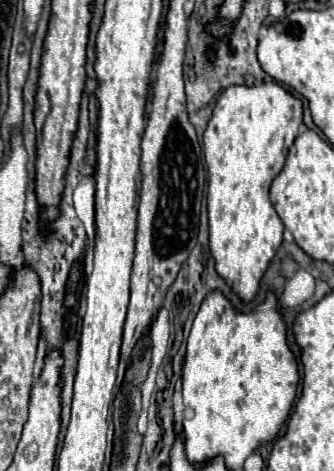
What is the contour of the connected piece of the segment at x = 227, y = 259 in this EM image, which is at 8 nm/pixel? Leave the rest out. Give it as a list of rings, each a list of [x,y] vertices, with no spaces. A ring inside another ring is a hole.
[[[263,82],[259,86],[229,86],[219,96],[203,134],[209,172],[209,248],[217,274],[243,302],[257,296],[259,282],[283,242],[285,228],[269,202],[269,186],[281,172],[301,124],[301,102],[277,82]]]

